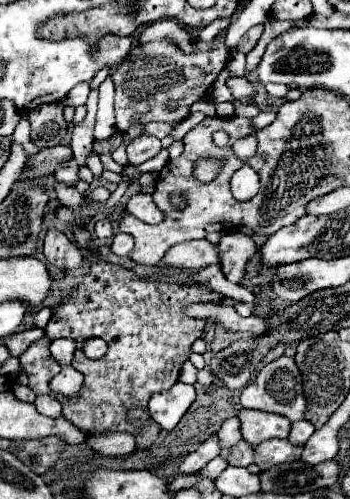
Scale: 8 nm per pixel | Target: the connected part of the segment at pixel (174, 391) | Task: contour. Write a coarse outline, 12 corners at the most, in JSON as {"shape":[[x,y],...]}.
{"shape":[[187,383],[149,399],[149,413],[165,431],[173,431],[195,389]]}

